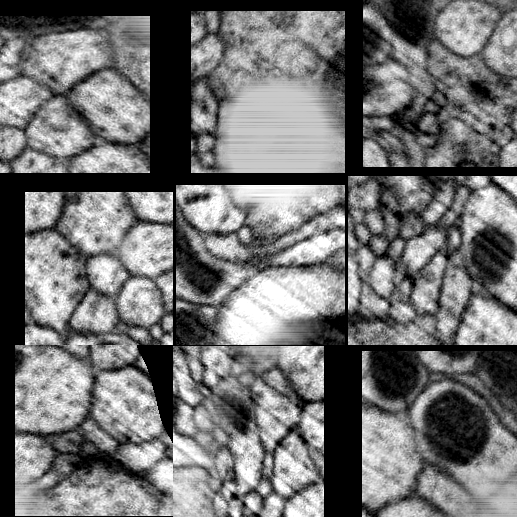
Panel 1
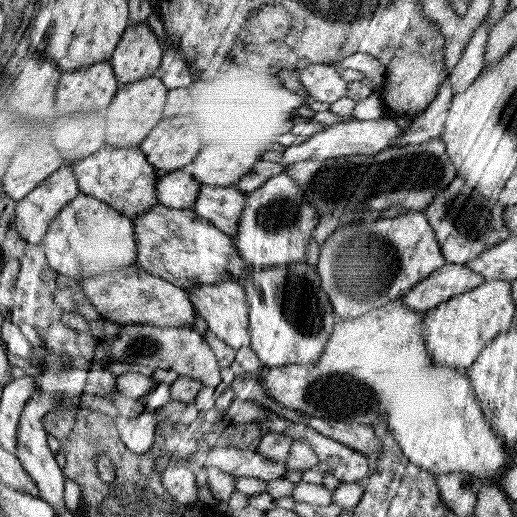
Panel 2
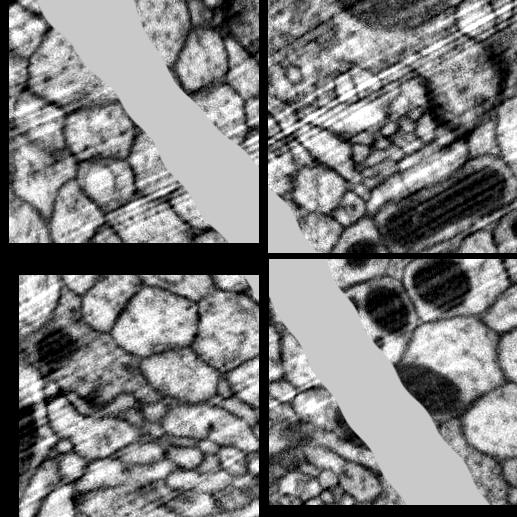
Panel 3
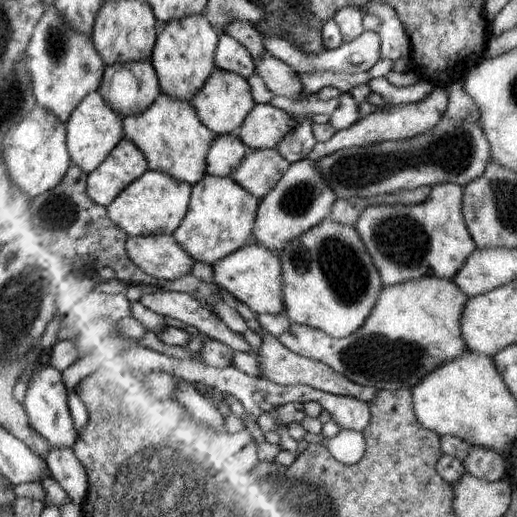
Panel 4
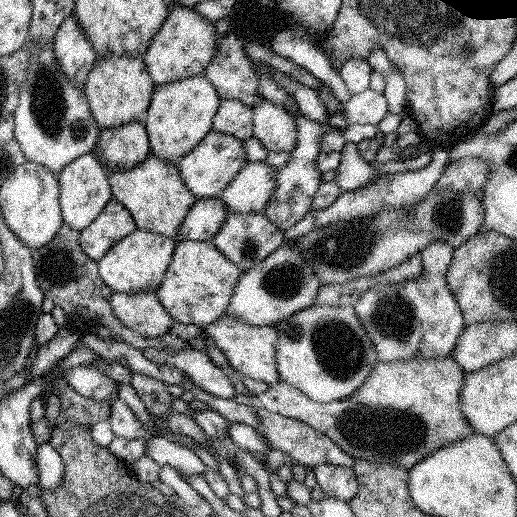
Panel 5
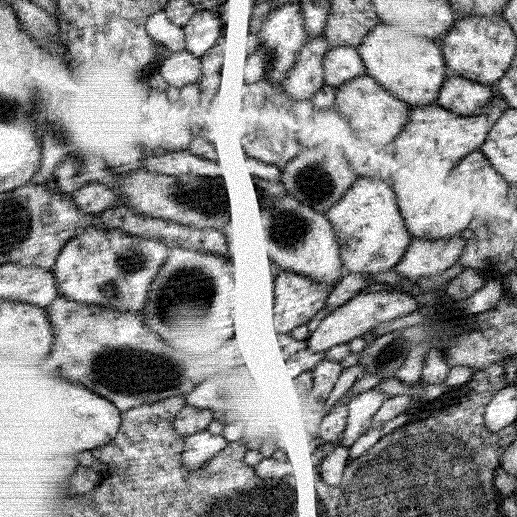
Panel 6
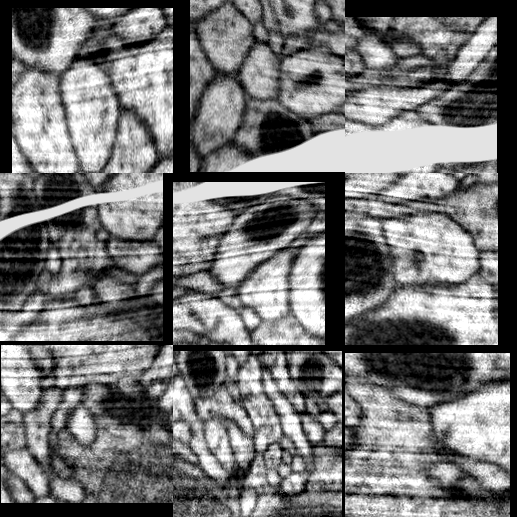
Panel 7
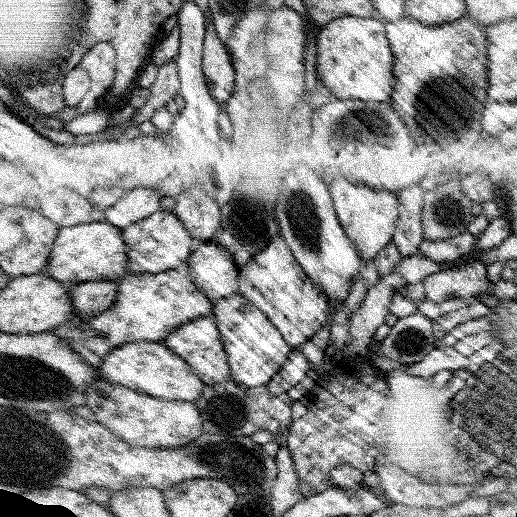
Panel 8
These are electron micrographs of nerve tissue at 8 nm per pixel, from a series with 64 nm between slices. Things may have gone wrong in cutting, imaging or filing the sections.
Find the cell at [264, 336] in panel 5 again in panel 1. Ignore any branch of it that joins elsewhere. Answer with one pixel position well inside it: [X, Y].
[291, 471]

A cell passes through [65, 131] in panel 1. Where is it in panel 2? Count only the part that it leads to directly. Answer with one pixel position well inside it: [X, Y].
[94, 138]

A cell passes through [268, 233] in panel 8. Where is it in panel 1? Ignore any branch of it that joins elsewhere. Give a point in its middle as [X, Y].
[95, 313]

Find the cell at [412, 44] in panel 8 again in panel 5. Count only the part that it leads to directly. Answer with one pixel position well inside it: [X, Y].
[409, 407]

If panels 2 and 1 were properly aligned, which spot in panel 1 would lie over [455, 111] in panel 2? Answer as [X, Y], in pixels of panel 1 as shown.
[274, 270]

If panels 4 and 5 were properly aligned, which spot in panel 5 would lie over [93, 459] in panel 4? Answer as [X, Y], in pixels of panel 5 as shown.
[61, 504]

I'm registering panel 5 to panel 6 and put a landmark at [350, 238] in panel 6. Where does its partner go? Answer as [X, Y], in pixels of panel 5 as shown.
[212, 293]

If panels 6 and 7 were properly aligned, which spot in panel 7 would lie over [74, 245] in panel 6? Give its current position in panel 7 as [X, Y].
[451, 225]

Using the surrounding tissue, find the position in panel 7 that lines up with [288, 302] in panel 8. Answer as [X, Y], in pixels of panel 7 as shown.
[181, 238]

